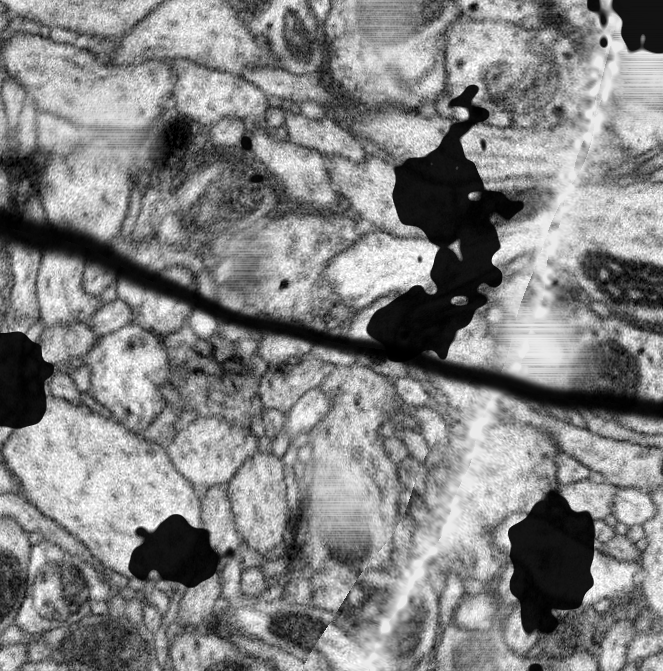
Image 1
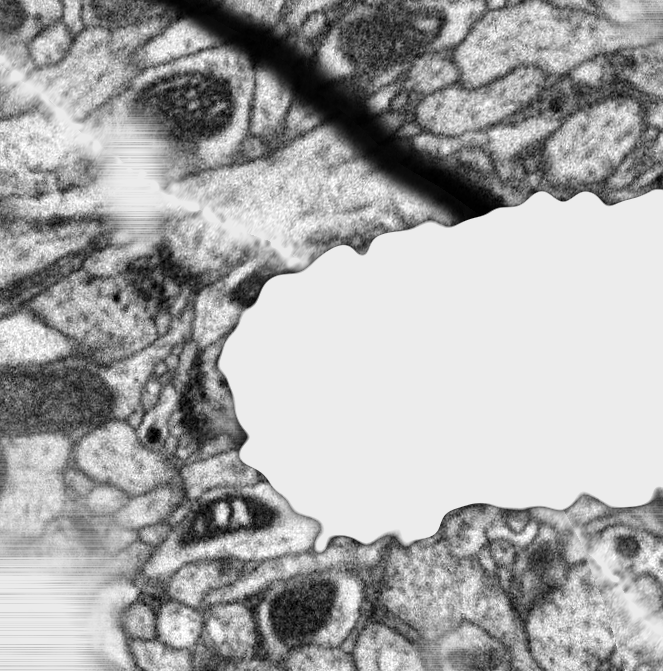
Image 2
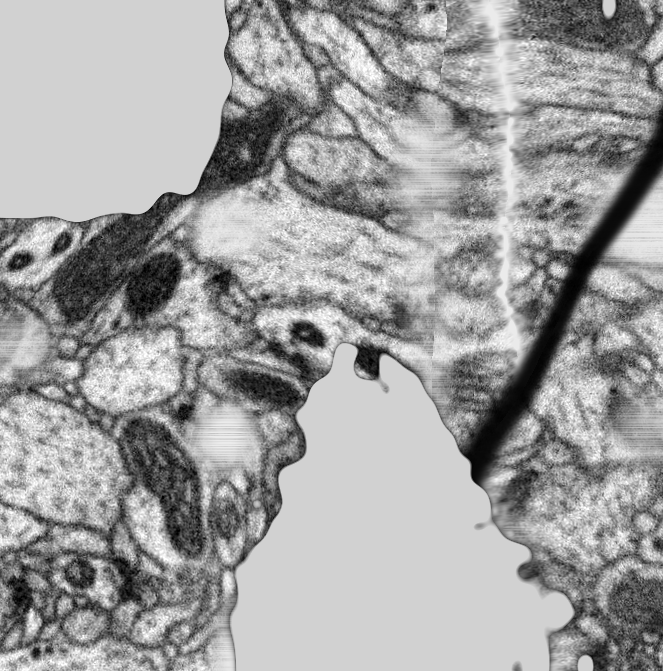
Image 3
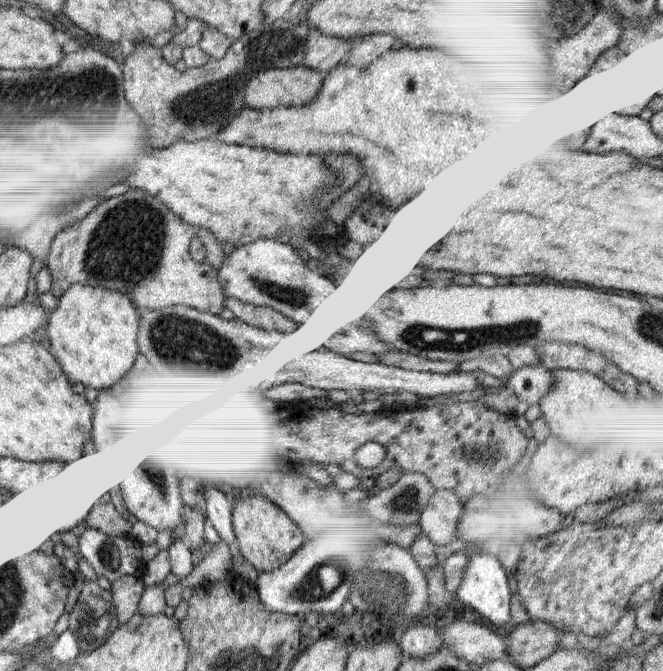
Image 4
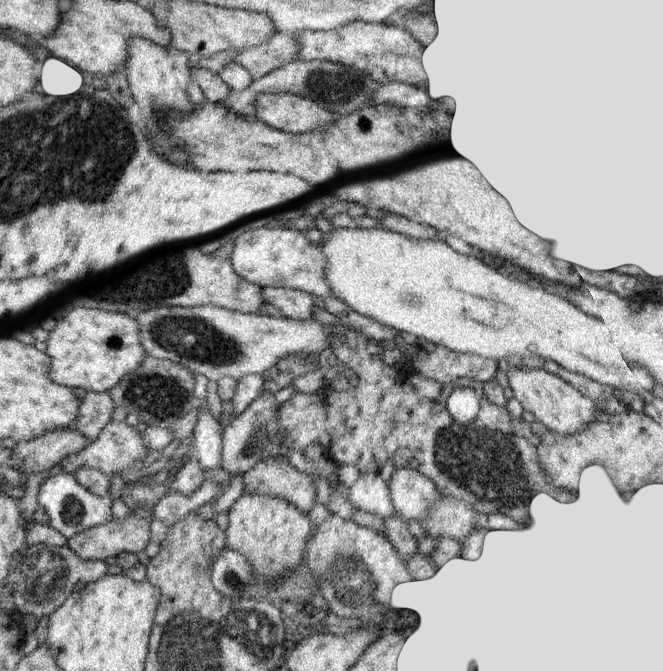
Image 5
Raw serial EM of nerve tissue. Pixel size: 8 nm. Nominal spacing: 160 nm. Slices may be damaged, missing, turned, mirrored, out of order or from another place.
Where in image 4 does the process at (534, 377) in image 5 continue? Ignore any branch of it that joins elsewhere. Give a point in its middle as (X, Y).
(581, 407)

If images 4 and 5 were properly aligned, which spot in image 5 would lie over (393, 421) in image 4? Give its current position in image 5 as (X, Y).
(392, 407)

